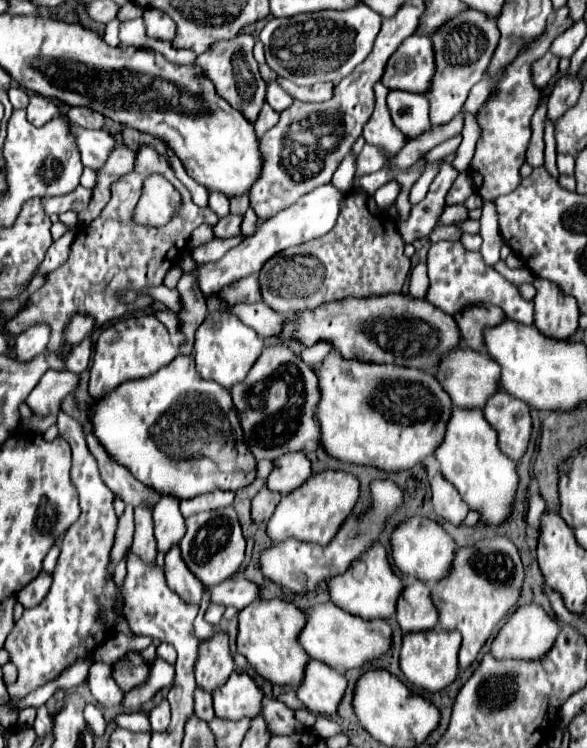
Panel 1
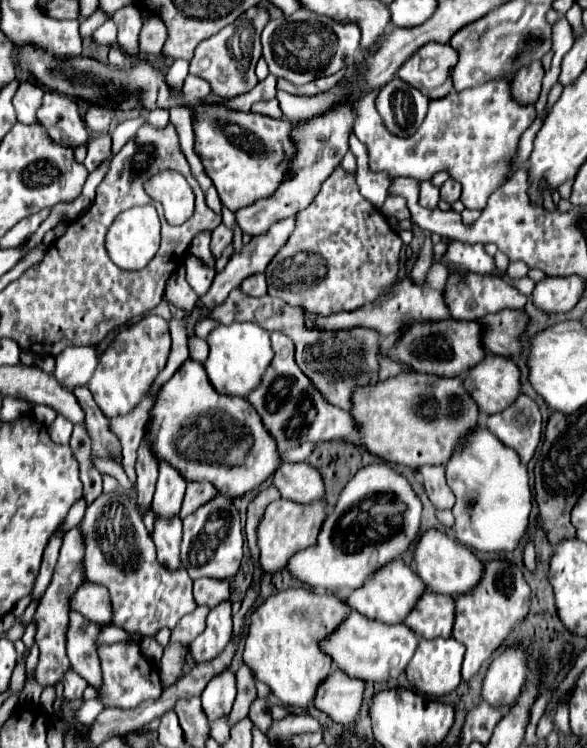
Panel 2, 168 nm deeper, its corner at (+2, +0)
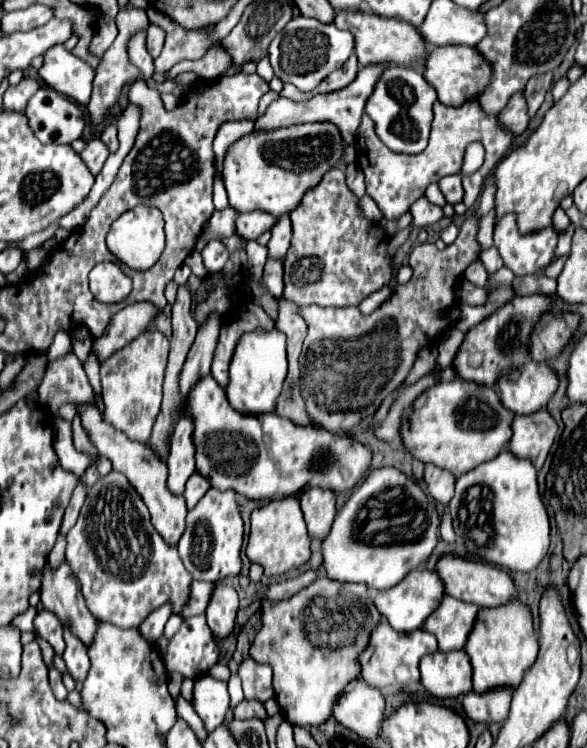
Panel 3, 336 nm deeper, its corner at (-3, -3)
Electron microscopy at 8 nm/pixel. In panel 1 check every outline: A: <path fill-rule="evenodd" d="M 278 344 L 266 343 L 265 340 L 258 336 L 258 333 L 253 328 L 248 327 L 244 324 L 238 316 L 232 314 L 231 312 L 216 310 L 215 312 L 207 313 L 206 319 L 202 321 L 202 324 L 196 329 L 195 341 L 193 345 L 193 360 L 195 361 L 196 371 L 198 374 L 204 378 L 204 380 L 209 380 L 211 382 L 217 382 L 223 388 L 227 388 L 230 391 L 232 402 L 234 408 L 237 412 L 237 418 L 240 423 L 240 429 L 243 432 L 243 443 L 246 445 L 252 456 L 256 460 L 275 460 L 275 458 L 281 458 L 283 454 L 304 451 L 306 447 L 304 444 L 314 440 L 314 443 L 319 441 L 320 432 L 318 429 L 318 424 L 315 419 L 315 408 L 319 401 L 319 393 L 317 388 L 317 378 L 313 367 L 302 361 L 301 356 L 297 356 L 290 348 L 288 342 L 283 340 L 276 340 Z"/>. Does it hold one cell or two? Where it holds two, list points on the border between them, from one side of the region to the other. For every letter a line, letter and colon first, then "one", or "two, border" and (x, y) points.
A: two, border (266, 343), (245, 377), (229, 389)

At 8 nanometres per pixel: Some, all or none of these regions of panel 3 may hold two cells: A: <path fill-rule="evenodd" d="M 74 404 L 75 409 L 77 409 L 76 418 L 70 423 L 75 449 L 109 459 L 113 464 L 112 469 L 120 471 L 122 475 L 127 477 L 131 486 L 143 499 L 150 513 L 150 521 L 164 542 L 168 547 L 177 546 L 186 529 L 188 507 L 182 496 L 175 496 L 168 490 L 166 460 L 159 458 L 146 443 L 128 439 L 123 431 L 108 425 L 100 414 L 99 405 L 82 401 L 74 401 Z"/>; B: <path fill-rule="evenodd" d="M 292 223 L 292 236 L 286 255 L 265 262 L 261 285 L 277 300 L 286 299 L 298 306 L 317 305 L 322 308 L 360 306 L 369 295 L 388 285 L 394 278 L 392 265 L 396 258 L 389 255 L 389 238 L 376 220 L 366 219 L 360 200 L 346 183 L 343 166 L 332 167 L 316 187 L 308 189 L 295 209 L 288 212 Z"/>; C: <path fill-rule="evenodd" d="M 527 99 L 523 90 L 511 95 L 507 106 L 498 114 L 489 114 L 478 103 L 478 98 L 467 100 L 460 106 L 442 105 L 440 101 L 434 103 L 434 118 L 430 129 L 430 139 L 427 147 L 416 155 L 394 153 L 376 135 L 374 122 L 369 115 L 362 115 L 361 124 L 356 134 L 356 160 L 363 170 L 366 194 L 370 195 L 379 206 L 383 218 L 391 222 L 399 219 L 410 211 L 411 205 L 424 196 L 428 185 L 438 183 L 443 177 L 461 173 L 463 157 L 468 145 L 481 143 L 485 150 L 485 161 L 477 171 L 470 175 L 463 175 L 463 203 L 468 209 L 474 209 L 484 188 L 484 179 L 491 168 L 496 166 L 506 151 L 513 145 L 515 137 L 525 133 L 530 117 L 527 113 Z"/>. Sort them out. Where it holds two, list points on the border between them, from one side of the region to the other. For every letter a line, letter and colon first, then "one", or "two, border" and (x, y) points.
A: two, border (76, 418), (79, 419), (79, 424), (98, 455)
B: two, border (282, 258), (282, 278), (282, 297)
C: two, border (498, 114), (498, 119), (515, 136)

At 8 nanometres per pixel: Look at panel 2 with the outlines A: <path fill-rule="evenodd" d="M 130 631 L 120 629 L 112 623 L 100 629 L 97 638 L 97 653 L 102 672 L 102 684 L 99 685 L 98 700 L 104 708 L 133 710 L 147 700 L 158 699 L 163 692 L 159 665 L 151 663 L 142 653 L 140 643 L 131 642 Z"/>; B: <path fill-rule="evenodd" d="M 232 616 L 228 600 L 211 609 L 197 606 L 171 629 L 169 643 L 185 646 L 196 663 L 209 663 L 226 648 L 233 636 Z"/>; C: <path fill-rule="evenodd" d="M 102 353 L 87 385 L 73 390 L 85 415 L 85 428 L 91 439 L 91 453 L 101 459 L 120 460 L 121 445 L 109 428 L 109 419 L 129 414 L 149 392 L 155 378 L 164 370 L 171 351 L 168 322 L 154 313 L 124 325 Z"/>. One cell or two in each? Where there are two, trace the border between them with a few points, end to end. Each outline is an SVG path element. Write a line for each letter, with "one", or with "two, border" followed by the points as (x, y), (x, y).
A: two, border (130, 642), (103, 642), (97, 645)
B: two, border (209, 609), (204, 620), (204, 629), (189, 644), (188, 649)
C: two, border (87, 385), (95, 404), (109, 418)

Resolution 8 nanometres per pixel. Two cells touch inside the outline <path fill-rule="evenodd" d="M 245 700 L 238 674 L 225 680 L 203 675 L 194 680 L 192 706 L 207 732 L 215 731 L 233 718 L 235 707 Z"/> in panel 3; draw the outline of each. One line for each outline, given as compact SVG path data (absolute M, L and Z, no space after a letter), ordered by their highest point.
M207 674L194 680L192 706L207 732L215 731L226 722L229 704L228 682Z
M231 674L227 682L230 696L230 704L228 715L226 715L226 718L228 720L231 720L231 718L233 718L233 712L235 707L238 707L239 704L241 704L241 702L245 700L245 696L244 691L242 691L242 682L240 682L238 674Z

